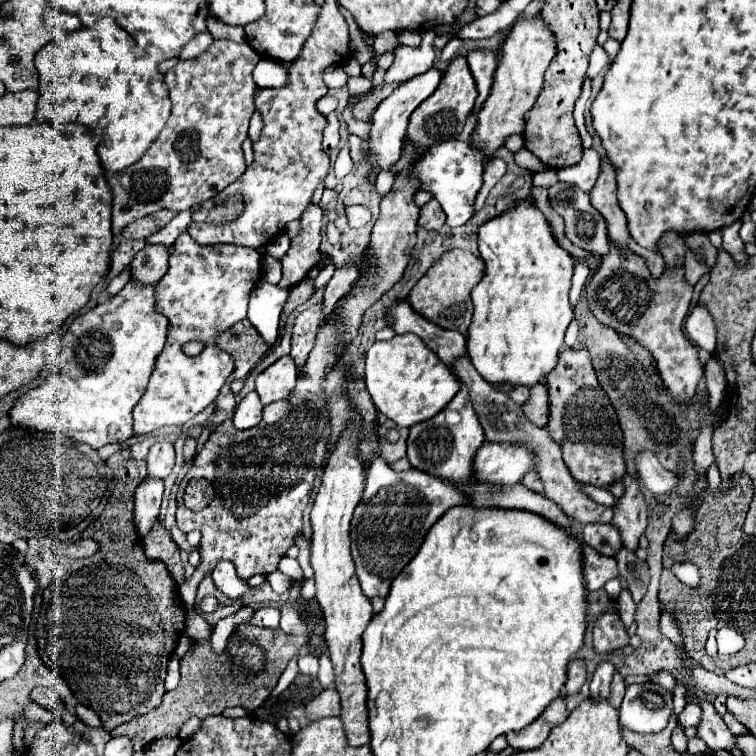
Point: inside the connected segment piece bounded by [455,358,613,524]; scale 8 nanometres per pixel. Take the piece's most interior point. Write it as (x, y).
(503, 421)

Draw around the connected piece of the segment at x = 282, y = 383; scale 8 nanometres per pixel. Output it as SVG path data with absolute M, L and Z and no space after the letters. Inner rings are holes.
M283 356L257 376L255 390L263 404L271 404L277 400L285 400L293 392L295 382L297 382L297 366L293 358Z

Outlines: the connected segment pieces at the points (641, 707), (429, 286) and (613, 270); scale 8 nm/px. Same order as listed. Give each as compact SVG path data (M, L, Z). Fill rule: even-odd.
M655 682L627 686L619 708L621 728L637 734L655 734L665 730L671 716L671 692Z
M449 250L413 286L413 290L407 296L407 302L425 320L429 320L441 328L457 330L457 332L465 334L471 324L471 312L473 312L471 290L483 278L483 270L485 270L485 264L479 256L473 256L471 252L465 252L465 250Z
M611 246L609 254L601 256L601 262L587 280L585 290L585 298L589 302L589 310L593 310L593 316L601 324L613 328L619 336L641 342L641 346L653 354L659 376L667 390L679 400L691 398L699 380L703 378L703 366L699 362L697 348L683 332L691 296L693 286L685 280L683 266L665 266L661 278L653 278L637 254L621 254L617 246Z

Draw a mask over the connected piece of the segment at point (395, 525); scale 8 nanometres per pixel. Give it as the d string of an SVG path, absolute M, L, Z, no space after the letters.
M377 456L371 462L371 466L367 470L367 486L365 486L359 506L355 508L353 522L351 522L351 550L353 550L353 558L355 558L355 566L357 566L357 578L359 578L361 590L369 598L387 598L393 578L417 554L427 530L437 522L437 518L443 516L451 506L469 502L469 496L463 494L463 490L459 486L453 488L449 484L453 484L453 482L445 482L443 478L433 478L433 474L425 474L417 468L397 472L381 456Z

